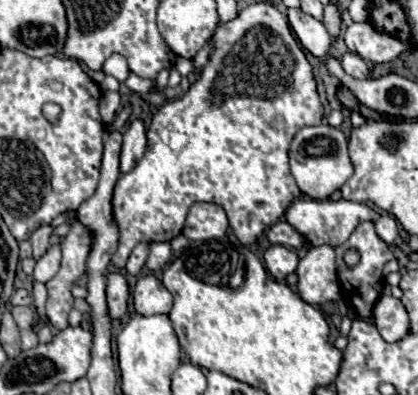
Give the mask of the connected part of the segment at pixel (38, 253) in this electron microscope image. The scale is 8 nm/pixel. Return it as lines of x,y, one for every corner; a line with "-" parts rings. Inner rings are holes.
39,226
35,232
33,232
33,236
31,236
31,244
33,244
33,258
35,260
39,260
43,254
45,254
45,250
47,250
47,246
49,246
49,236
53,234
53,226

